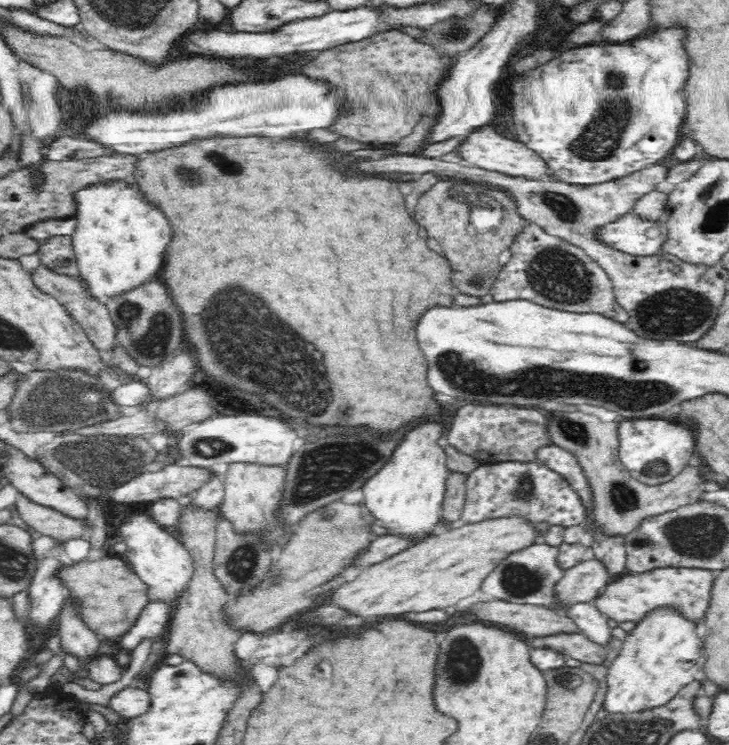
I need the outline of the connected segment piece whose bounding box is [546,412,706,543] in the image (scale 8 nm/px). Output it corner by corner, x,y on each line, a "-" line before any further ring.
548,412
546,413
547,431
551,444
559,446
568,452
571,452
579,465
583,468
584,474
588,479
590,491
592,491
592,504
590,517
593,522
590,523
592,529
588,529
589,534
586,536
586,542
591,541
592,534
596,531
608,537
625,537
632,530
639,529
644,518
653,517
654,515
664,514
668,511
686,506
690,503
698,502
701,494
705,491
704,480
694,466
684,467
672,480
667,483
660,483
656,486
644,485
632,477
619,460
619,436
617,436
617,422
604,423
598,416
592,416
584,412

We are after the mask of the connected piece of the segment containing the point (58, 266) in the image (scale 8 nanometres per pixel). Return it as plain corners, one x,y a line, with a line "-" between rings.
54,236
42,243
38,250
41,264
62,275
77,278
79,272
75,262
72,237

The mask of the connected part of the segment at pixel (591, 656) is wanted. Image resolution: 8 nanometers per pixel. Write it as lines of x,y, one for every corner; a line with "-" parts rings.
581,632
574,634
554,634
544,638
530,638
538,647
551,648
566,658
574,658
588,664
602,664
607,656
607,650
600,644
592,642

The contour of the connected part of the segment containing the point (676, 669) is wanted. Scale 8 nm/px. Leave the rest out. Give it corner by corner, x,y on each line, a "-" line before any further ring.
668,606
652,610
652,613
637,623
636,629
623,642
615,661
608,667
605,681
608,689
603,702
603,708
608,714
632,714
636,711
664,706
694,680
703,682
707,678
706,673
698,674
700,666
696,662
688,662
702,658
702,640
696,634
694,621
684,617
679,610
672,610
671,606

